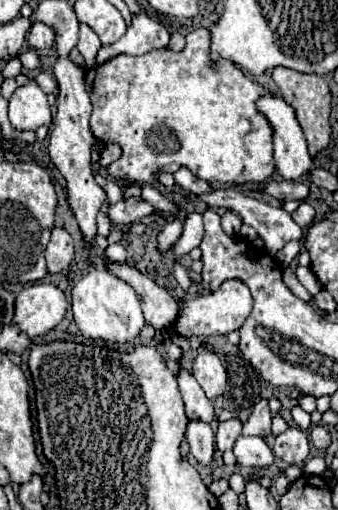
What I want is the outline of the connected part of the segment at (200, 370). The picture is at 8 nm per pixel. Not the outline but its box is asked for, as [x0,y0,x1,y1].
[191,352,227,398]

